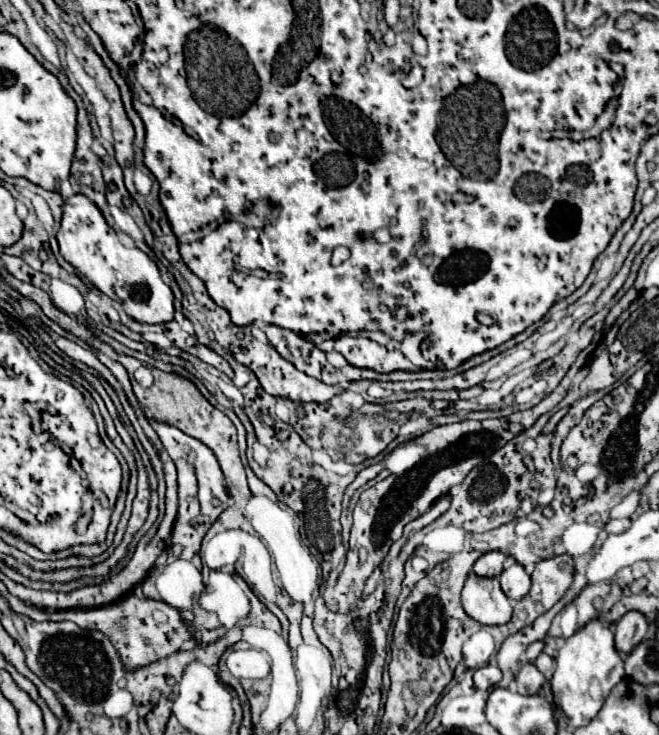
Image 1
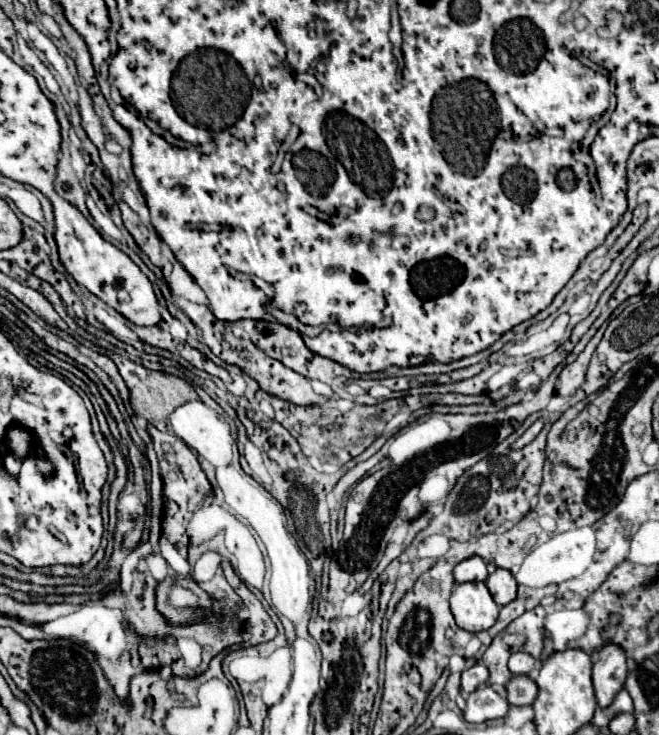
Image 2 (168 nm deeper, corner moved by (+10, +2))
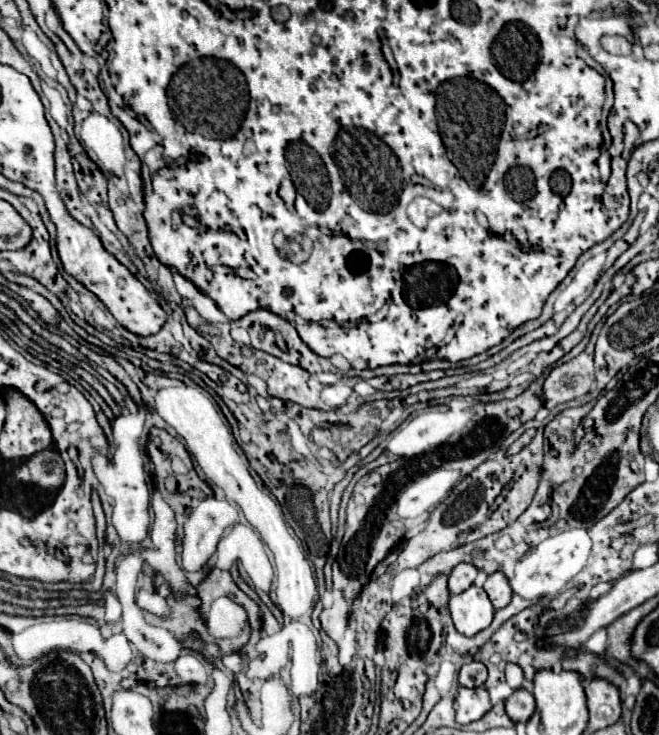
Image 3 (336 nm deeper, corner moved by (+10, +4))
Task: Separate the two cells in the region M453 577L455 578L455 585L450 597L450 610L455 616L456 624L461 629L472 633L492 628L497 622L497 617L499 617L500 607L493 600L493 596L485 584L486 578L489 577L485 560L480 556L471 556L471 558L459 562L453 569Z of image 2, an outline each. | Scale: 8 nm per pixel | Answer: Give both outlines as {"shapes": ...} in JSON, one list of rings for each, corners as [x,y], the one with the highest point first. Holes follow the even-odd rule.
{"shapes":[[[[471,556],[455,566],[453,577],[458,584],[485,581],[489,577],[487,563],[480,556]]],[[[485,581],[455,583],[451,597],[450,610],[460,628],[478,633],[492,628],[500,607],[493,600]]]]}

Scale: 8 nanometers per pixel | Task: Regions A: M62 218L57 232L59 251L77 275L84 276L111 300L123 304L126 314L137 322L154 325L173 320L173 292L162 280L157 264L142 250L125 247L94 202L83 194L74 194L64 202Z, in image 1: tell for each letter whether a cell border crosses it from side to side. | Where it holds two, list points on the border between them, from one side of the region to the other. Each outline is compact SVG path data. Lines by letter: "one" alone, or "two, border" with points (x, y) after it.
A: one

